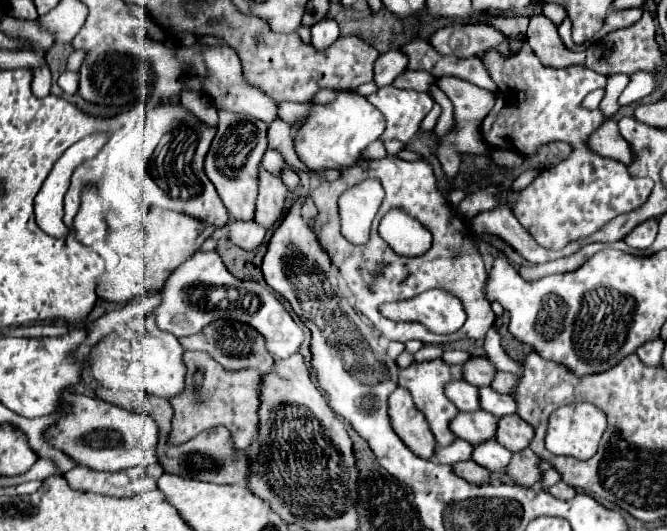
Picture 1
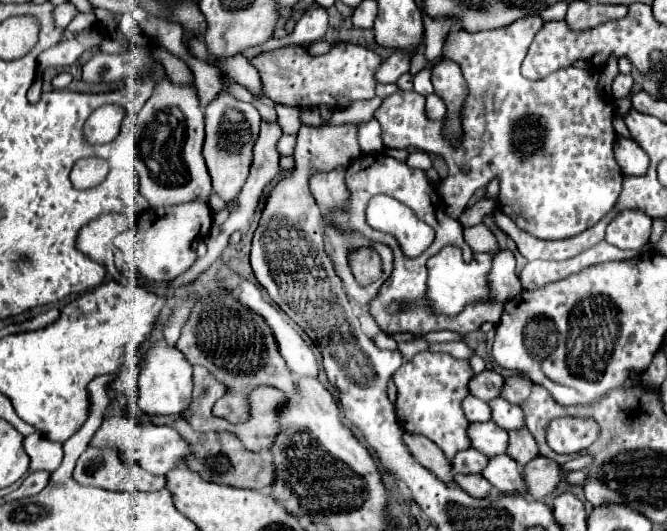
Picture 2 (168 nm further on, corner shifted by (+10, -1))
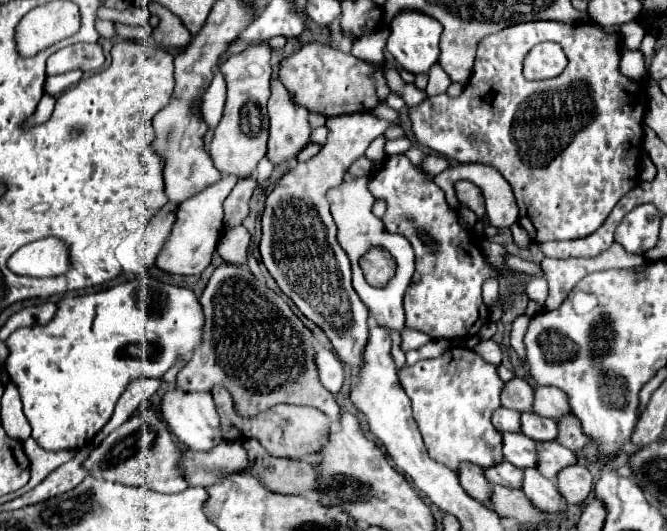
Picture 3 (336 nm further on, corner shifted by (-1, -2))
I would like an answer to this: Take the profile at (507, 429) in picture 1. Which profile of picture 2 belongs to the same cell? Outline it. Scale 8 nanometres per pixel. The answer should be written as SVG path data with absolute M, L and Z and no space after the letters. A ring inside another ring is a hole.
M516 429L516 431L508 431L510 439L508 439L508 455L518 463L518 465L526 465L530 459L534 459L538 455L538 447L534 437L530 435L528 429Z

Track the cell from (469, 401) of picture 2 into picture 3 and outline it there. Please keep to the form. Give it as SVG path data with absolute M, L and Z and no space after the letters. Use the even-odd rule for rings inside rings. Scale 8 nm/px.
M499 408L499 410L495 410L495 414L493 414L493 426L495 426L499 432L521 432L519 416L521 416L521 414L517 414L515 410Z

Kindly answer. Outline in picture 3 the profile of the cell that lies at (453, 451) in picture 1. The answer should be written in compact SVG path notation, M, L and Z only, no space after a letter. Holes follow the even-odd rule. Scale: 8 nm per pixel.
M501 462L499 466L491 466L485 470L487 480L491 480L493 484L499 486L507 486L507 488L521 488L523 482L523 470L519 470L517 466L513 466L511 462Z

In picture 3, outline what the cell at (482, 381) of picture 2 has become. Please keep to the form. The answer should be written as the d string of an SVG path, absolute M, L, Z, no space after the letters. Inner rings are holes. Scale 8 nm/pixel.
M513 378L511 382L505 384L505 390L501 394L501 404L503 408L511 408L517 412L533 412L533 394L535 388L527 384L523 378Z

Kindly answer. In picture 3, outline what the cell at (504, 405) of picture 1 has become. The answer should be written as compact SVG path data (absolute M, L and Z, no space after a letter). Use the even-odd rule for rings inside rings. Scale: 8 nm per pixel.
M521 414L521 432L535 442L551 442L557 440L557 422L549 418L541 418L537 414Z

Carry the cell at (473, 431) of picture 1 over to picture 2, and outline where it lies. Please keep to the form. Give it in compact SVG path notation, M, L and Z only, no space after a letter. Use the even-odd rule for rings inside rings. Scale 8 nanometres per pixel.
M482 421L482 423L470 423L468 425L468 439L472 441L472 447L478 449L484 455L500 455L506 451L508 445L508 433L506 429L500 429L494 421Z

